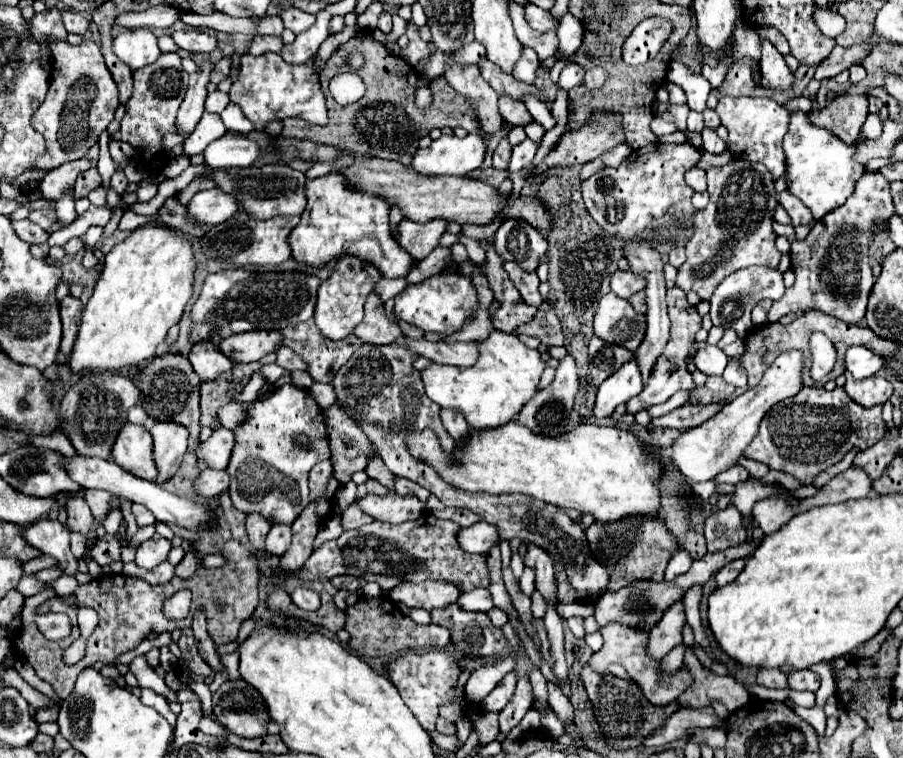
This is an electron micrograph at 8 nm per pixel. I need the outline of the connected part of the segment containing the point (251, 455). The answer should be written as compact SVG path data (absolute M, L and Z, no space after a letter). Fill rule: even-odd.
M285 384L281 388L275 388L269 398L257 400L249 404L249 420L243 422L239 428L233 430L237 438L237 446L231 454L229 462L229 476L231 476L231 486L229 494L235 504L235 508L243 514L261 514L267 518L271 524L287 524L291 526L295 518L309 506L311 502L311 492L307 486L307 476L309 470L319 462L331 456L329 444L327 444L327 430L325 430L325 416L309 390ZM295 436L307 436L309 446L299 446Z

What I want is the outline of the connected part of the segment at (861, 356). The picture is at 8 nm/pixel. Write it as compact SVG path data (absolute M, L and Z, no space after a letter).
M851 346L845 354L845 370L855 378L871 378L883 368L883 364L885 358L873 354L865 346Z

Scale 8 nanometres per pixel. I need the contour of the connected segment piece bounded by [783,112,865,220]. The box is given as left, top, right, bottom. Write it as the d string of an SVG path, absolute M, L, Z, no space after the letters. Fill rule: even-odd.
M805 112L791 114L791 124L783 140L783 150L785 156L791 160L787 186L813 212L815 220L823 218L823 214L827 214L835 206L841 206L851 194L855 182L865 172L865 166L851 162L851 154L855 152L855 146L847 146L839 142L839 138L835 138L829 130L811 126ZM829 148L839 148L839 150L829 150Z

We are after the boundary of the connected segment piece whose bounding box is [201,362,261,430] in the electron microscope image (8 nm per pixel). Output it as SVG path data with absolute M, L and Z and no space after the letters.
M261 362L237 364L231 372L223 374L223 378L215 382L203 382L201 384L201 426L209 426L213 430L221 428L221 422L217 418L219 408L229 404L245 388L251 374L259 368L261 368Z

